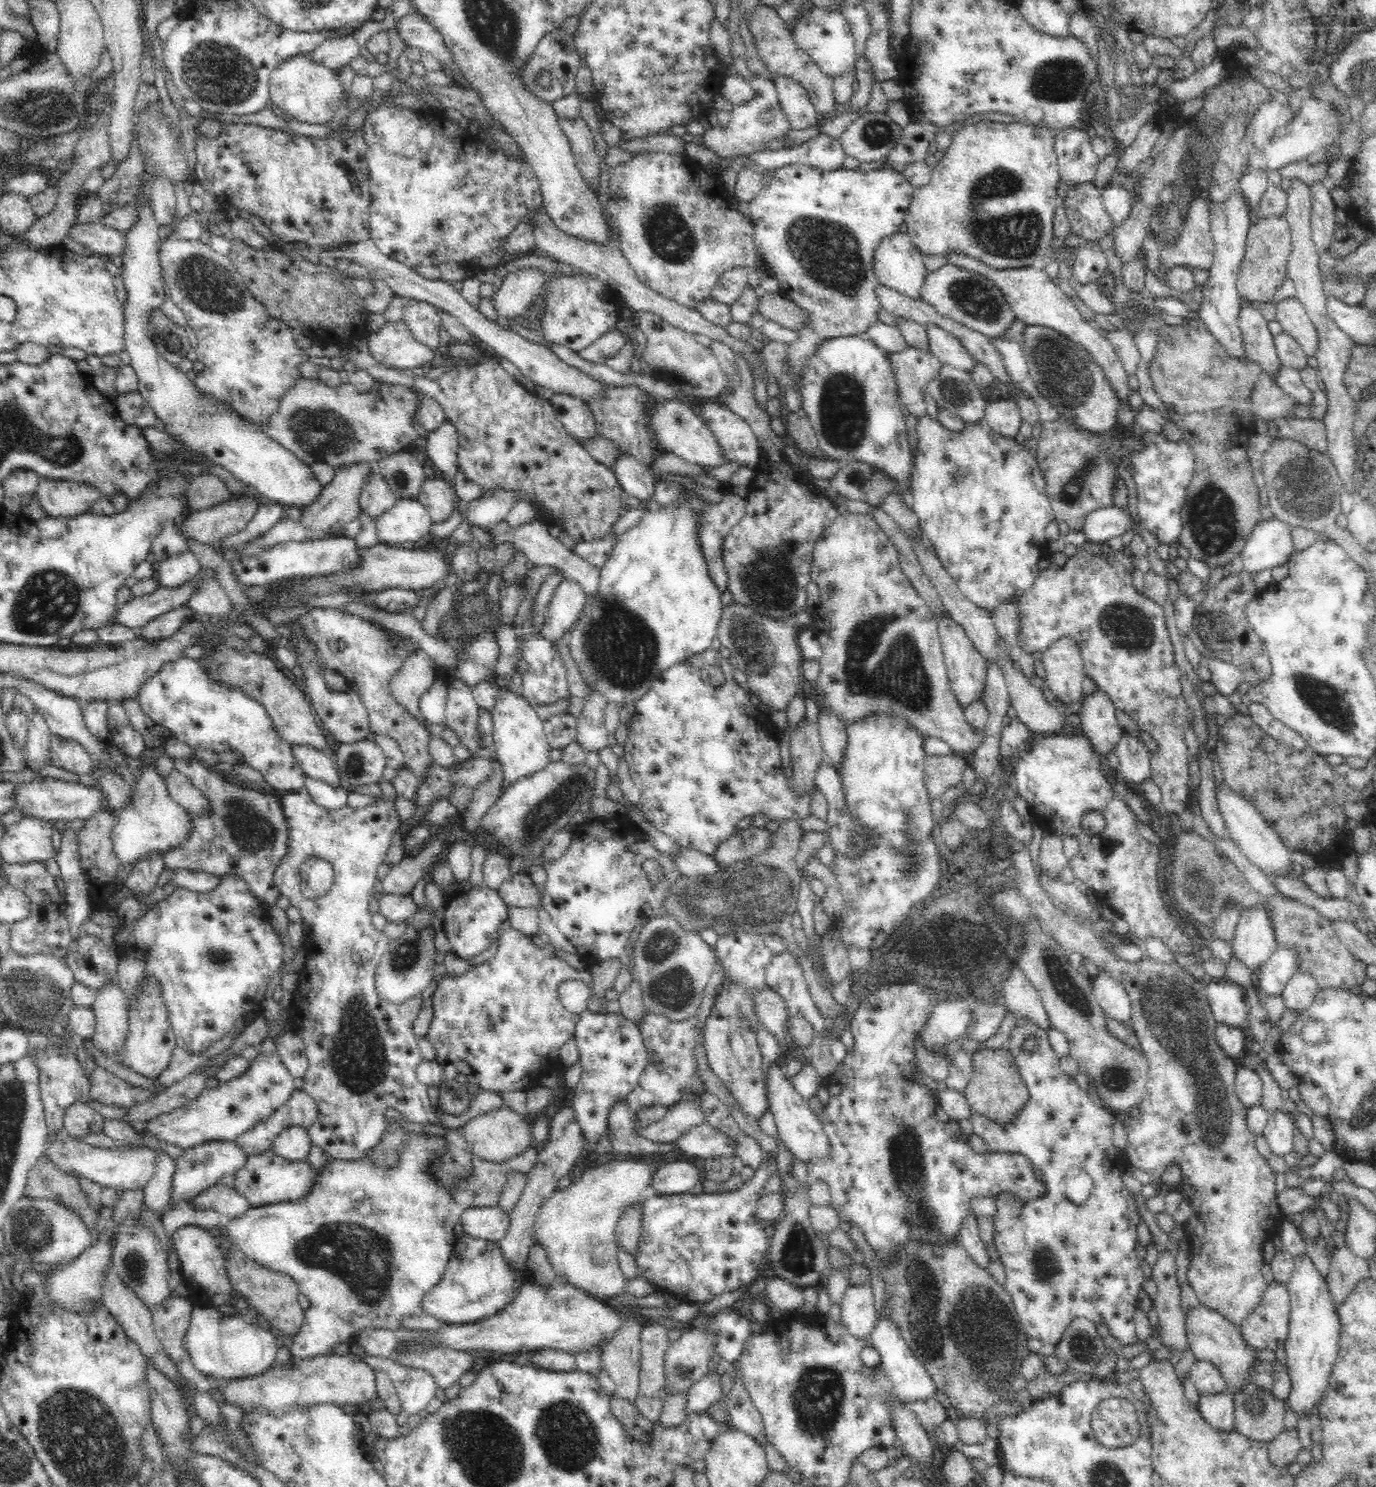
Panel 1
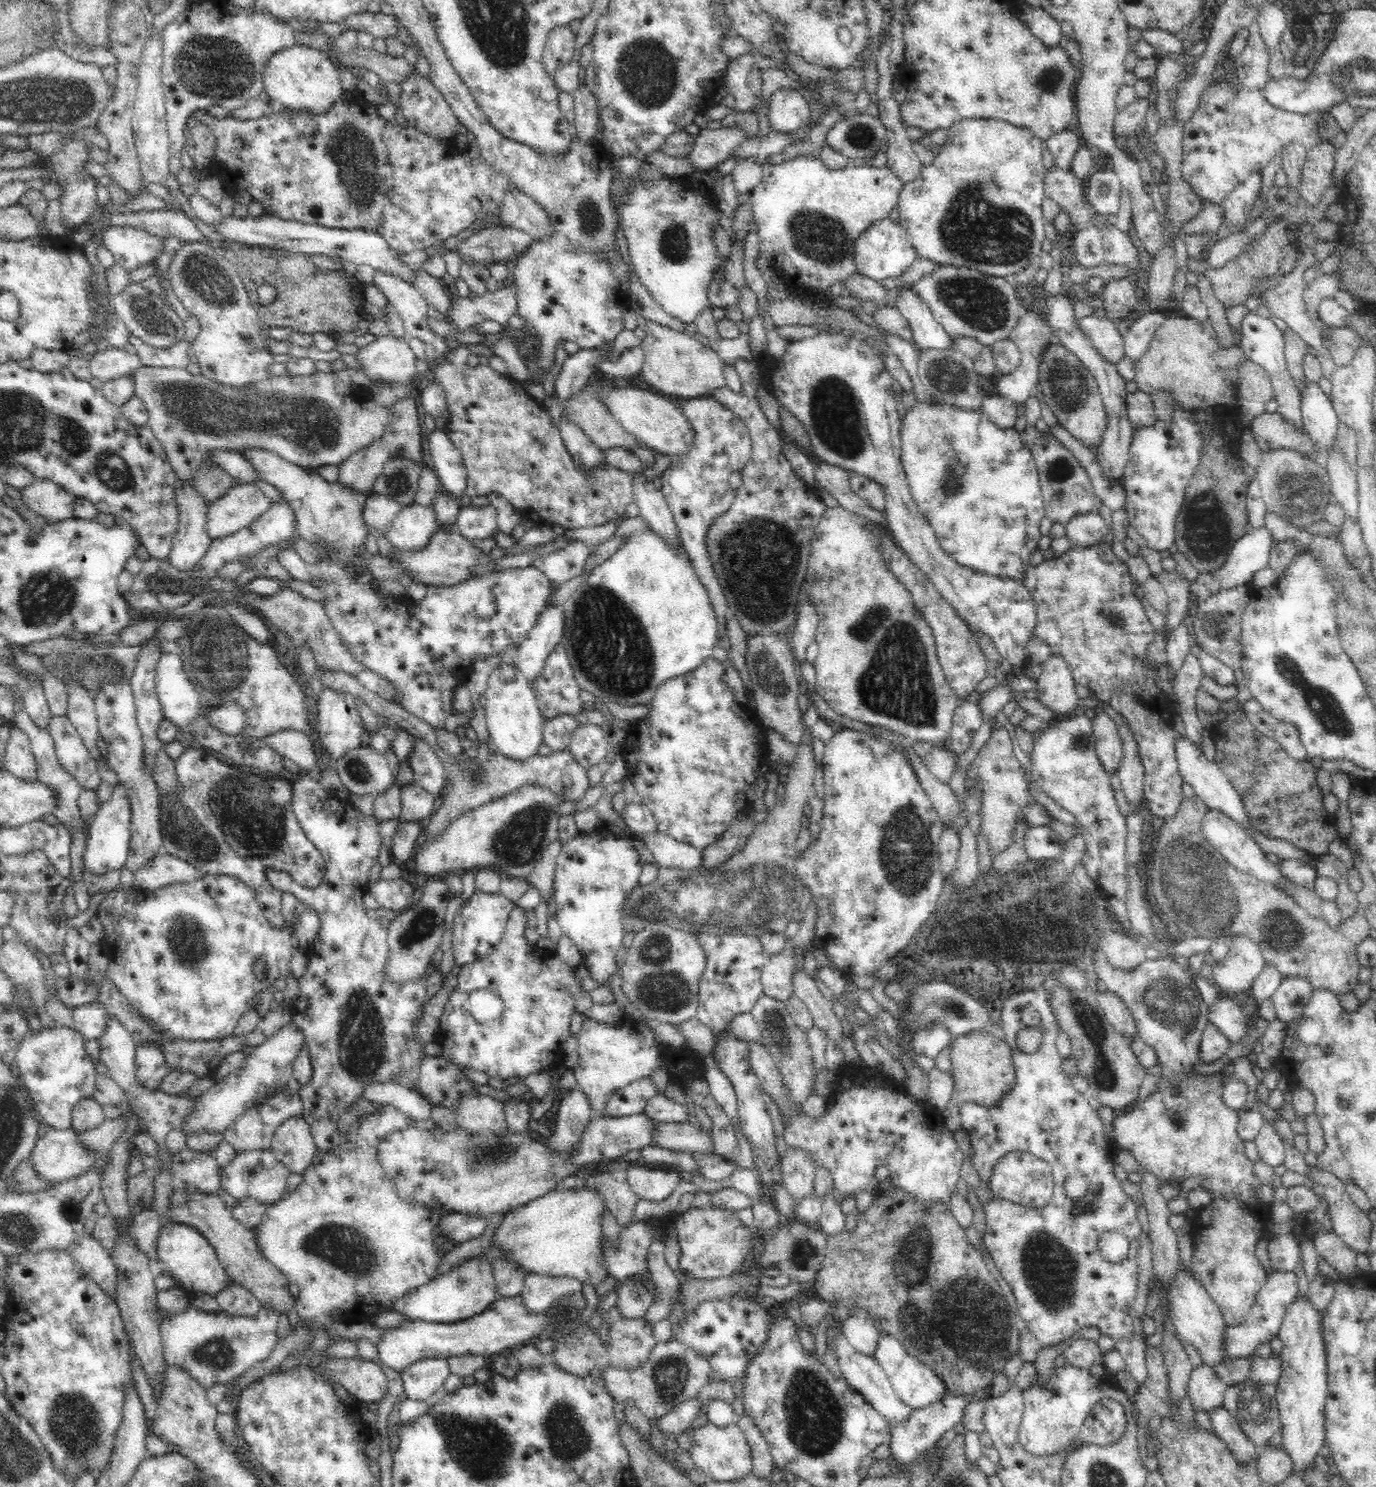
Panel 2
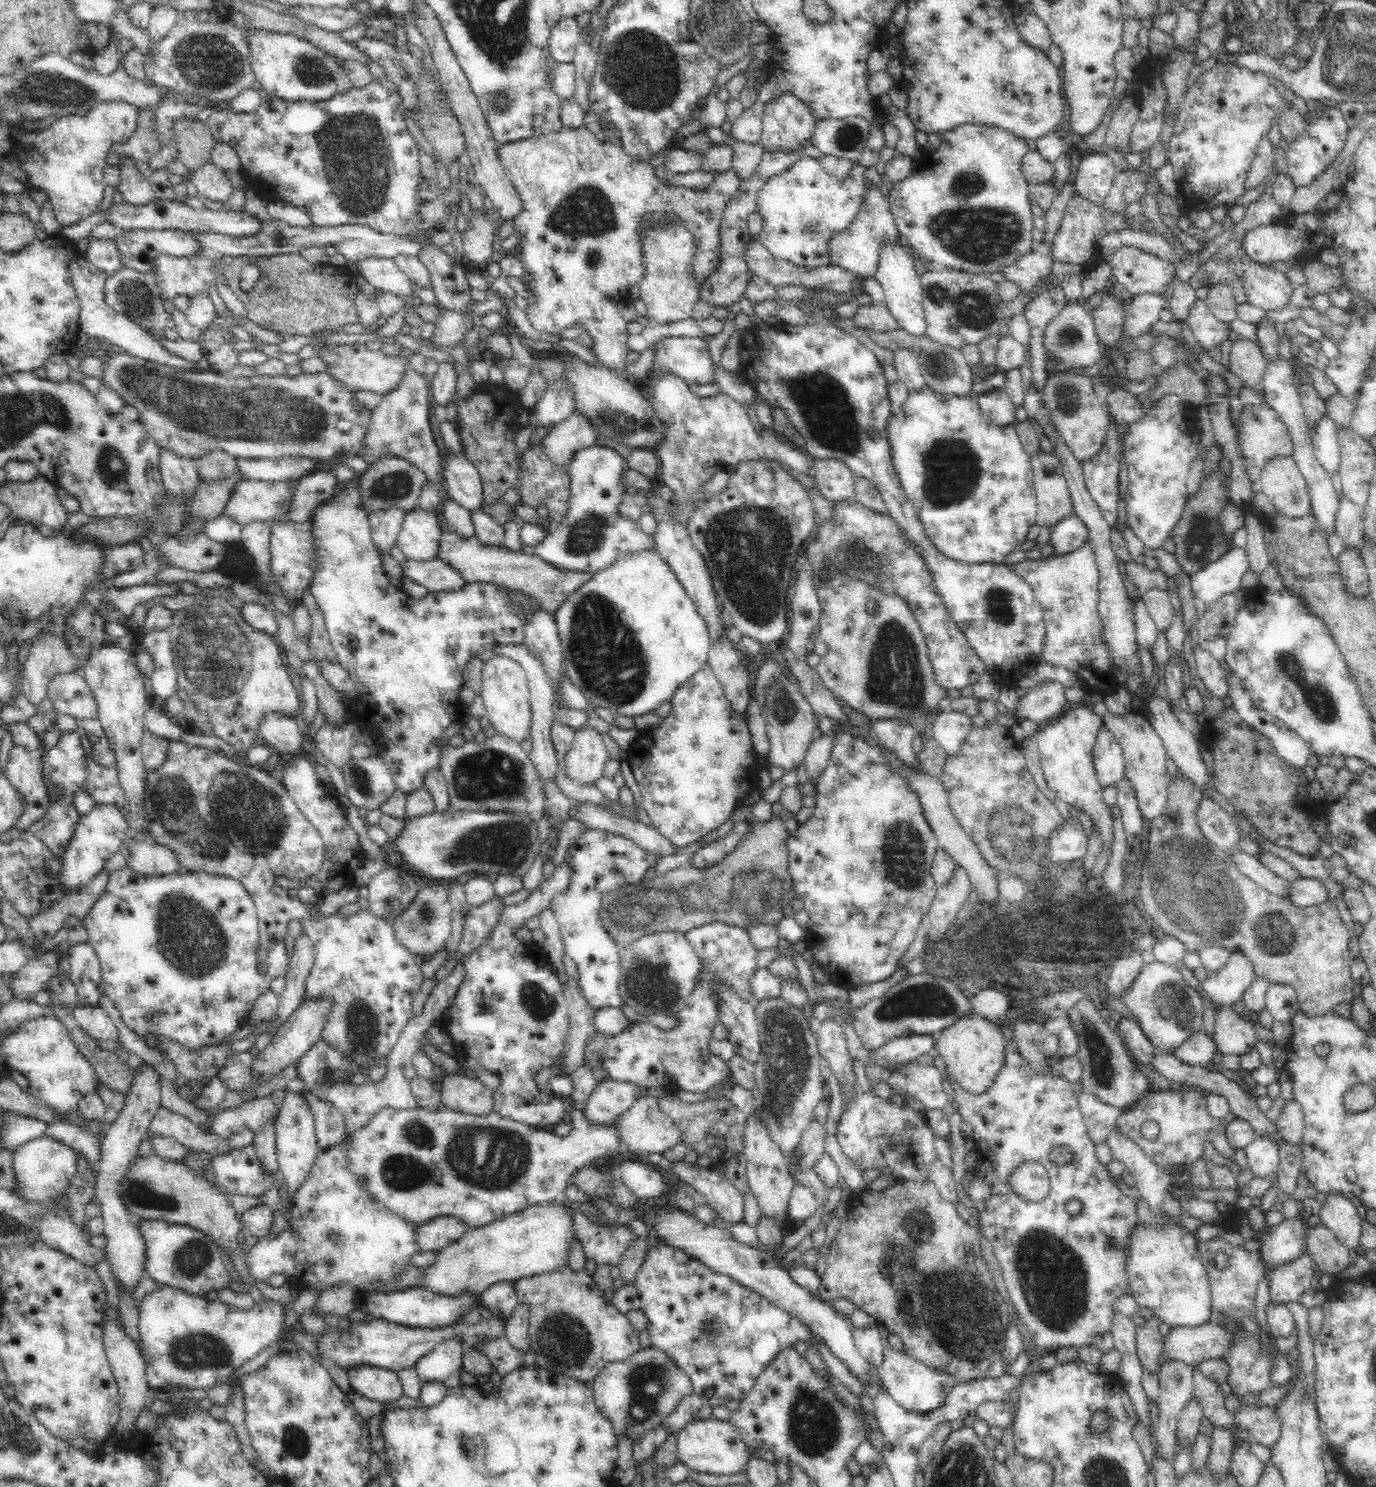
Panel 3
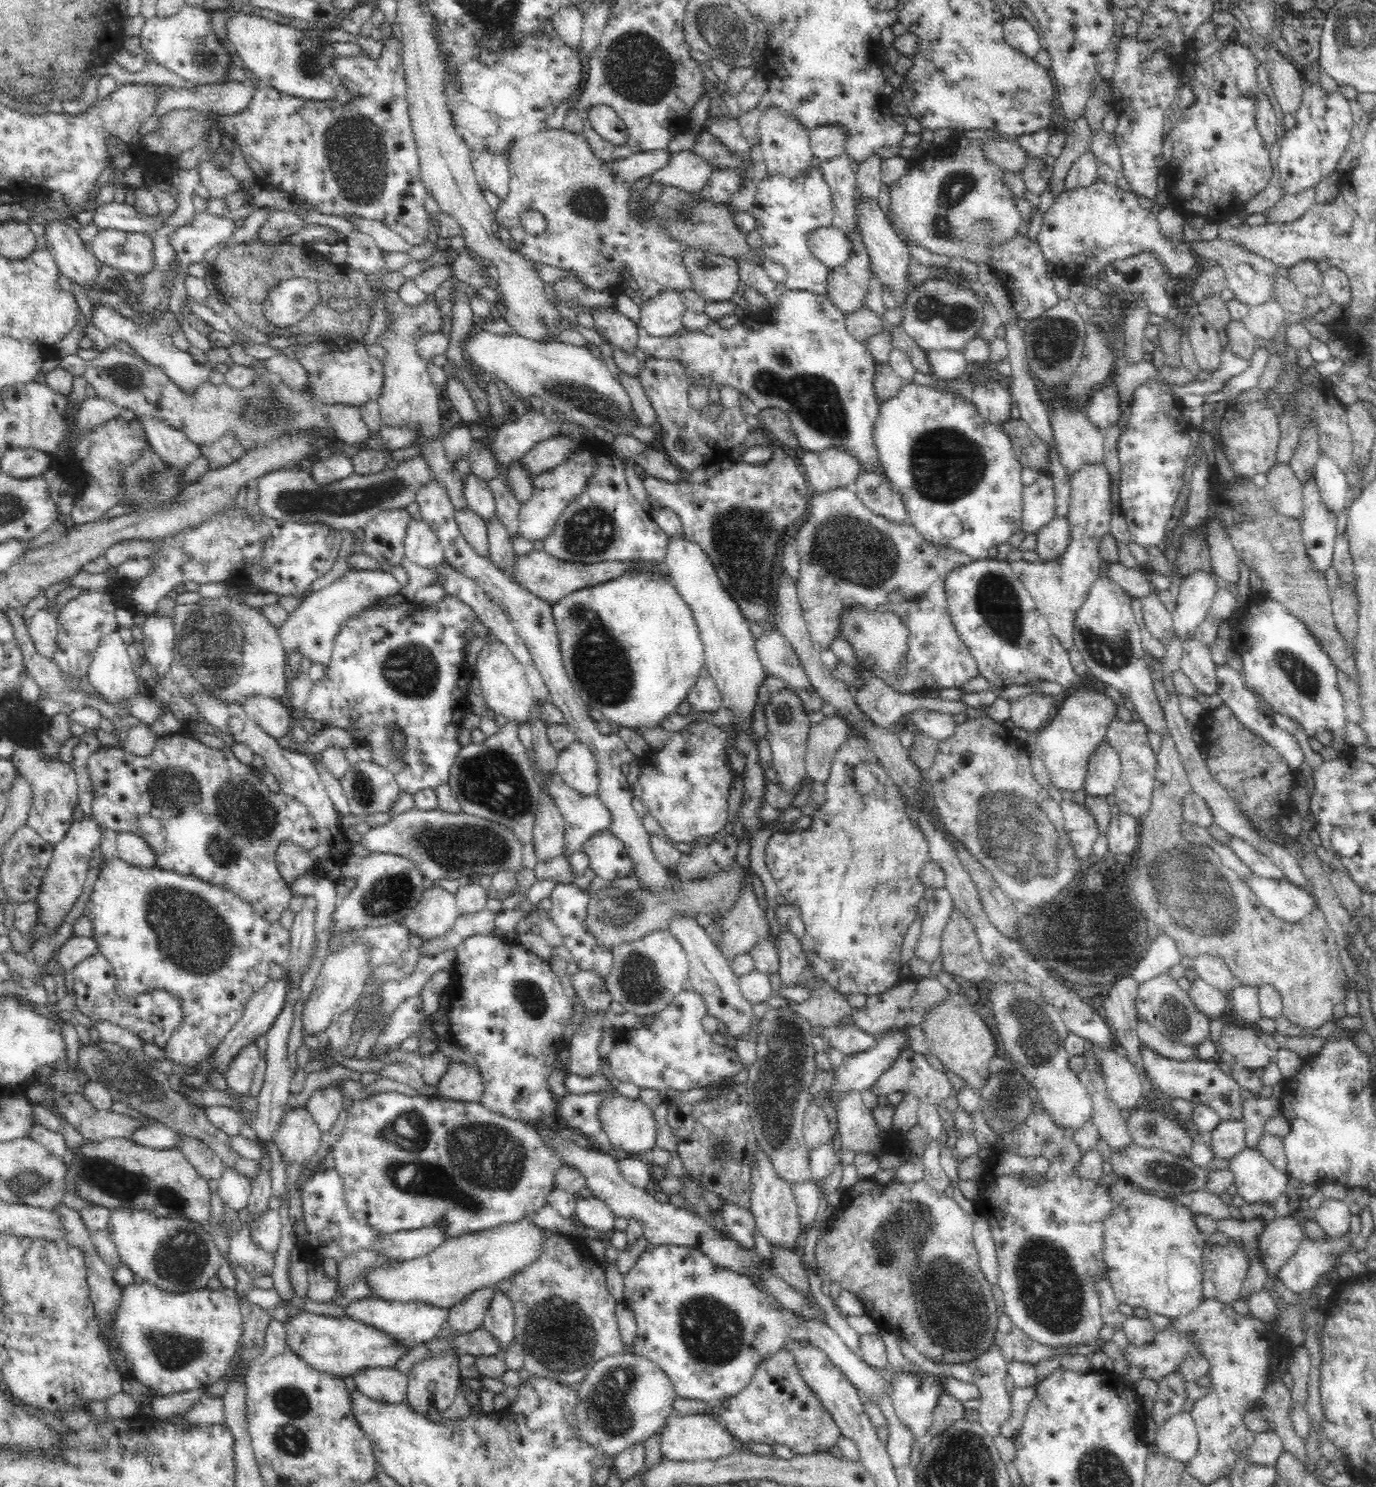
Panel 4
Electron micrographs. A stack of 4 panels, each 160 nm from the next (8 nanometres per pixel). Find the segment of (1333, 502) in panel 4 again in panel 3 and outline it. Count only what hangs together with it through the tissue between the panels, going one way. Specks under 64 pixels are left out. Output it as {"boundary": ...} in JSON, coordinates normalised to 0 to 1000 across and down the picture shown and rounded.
{"boundary":[[[964,279],[958,284],[953,291],[956,309],[967,321],[972,318],[974,311],[974,301],[970,295],[969,286],[969,283]]]}

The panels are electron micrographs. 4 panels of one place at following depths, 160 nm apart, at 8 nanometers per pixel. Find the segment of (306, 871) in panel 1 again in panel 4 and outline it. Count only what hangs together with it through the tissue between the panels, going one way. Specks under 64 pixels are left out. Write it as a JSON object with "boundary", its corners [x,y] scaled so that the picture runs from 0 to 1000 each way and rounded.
{"boundary":[[[129,492],[124,494],[115,495],[113,498],[112,503],[109,505],[109,507],[106,508],[99,508],[94,505],[92,505],[90,502],[81,503],[81,502],[73,502],[68,506],[66,506],[63,510],[62,518],[63,521],[63,526],[65,527],[65,531],[68,533],[68,537],[67,537],[67,546],[66,549],[68,551],[70,555],[86,560],[96,560],[100,562],[102,562],[109,571],[112,574],[112,579],[113,579],[113,583],[119,586],[124,586],[133,589],[141,589],[150,593],[154,596],[158,596],[166,600],[168,600],[170,603],[178,605],[180,608],[183,609],[183,611],[188,615],[195,619],[203,619],[204,615],[210,611],[210,607],[213,603],[210,596],[206,590],[205,590],[203,584],[201,584],[201,574],[203,566],[206,564],[211,564],[217,569],[225,572],[228,570],[231,567],[231,556],[227,551],[227,549],[224,547],[224,545],[221,541],[217,540],[214,537],[206,535],[205,533],[197,533],[194,530],[190,524],[185,520],[183,515],[179,514],[172,508],[170,506],[166,502],[163,503],[154,503],[145,498],[140,497],[137,493]]]}

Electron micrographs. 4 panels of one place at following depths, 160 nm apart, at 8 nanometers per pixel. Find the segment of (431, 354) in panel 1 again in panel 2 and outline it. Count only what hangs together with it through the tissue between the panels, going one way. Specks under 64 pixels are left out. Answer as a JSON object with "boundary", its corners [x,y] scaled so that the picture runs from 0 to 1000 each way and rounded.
{"boundary":[[[283,225],[262,233],[257,241],[260,243],[260,250],[275,258],[297,260],[303,252],[302,239],[297,229],[288,229]]]}

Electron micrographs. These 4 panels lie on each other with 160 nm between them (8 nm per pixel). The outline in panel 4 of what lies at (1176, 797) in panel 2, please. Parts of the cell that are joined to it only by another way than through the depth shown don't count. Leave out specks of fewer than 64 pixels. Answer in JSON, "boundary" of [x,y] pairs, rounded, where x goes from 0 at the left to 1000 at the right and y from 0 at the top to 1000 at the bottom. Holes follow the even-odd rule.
{"boundary":[[[803,312],[798,314],[789,313],[782,319],[777,321],[778,332],[776,332],[776,363],[773,371],[765,377],[747,378],[736,377],[735,383],[749,399],[754,412],[762,418],[766,428],[775,437],[780,436],[779,420],[782,410],[789,403],[794,392],[799,389],[800,375],[798,367],[801,360],[807,358],[808,338],[807,337],[807,321]],[[814,482],[810,484],[804,492],[803,498],[813,506],[815,512],[815,521],[810,531],[810,538],[815,547],[825,551],[833,549],[836,545],[837,527],[839,521],[839,508],[834,497],[834,489],[829,485],[817,486]]]}

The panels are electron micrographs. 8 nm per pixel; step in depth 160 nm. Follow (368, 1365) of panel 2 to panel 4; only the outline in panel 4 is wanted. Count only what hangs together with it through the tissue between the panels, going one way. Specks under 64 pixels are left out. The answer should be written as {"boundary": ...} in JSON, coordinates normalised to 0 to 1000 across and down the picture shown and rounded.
{"boundary":[[[266,919],[256,926],[263,937],[281,944],[296,942],[296,927],[286,919]]]}

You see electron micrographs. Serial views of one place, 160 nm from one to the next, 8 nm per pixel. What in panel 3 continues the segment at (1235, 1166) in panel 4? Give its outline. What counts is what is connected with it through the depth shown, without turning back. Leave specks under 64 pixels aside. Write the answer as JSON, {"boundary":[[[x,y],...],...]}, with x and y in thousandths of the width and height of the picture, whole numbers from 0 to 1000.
{"boundary":[[[914,763],[906,772],[903,772],[903,774],[910,792],[917,793],[927,792],[930,783],[927,768]]]}

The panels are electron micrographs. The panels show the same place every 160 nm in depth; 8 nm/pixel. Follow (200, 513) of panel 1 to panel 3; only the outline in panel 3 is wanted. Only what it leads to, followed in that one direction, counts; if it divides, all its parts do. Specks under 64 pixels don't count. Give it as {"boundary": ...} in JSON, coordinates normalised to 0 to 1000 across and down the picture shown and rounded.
{"boundary":[[[177,321],[172,325],[163,346],[170,346],[176,354],[182,350],[208,352],[214,331],[214,325],[211,324]]]}

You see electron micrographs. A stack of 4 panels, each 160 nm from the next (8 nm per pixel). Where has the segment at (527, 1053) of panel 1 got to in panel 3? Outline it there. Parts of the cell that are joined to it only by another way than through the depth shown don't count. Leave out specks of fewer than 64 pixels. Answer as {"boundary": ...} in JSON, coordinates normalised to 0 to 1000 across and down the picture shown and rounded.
{"boundary":[[[408,580],[404,582],[401,590],[398,592],[394,591],[391,597],[385,599],[382,605],[379,605],[378,608],[366,609],[362,621],[358,624],[353,632],[335,646],[338,651],[336,662],[324,682],[319,687],[327,695],[331,705],[336,706],[338,711],[349,714],[351,718],[355,718],[355,720],[363,726],[363,730],[358,734],[358,747],[365,751],[380,755],[386,758],[401,759],[411,751],[411,742],[408,742],[406,738],[397,736],[395,733],[391,731],[389,726],[390,722],[394,720],[400,719],[403,713],[408,709],[413,695],[414,678],[407,657],[400,650],[397,643],[388,634],[379,633],[374,626],[382,623],[384,617],[391,616],[394,611],[399,611],[403,603],[411,599],[417,589],[416,581]]]}

